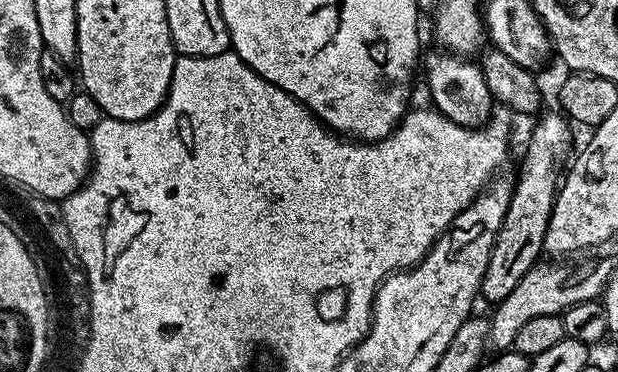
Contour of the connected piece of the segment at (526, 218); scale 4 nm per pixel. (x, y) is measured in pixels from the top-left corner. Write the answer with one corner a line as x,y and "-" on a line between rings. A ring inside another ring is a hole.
543,112
537,118
539,121
535,123
534,130
526,141
526,154
522,157
522,170
518,173
519,181
513,182
514,194
508,203
504,223
494,240
492,255
482,279
480,297
481,300
490,301
489,303
497,303
512,295
512,287
516,287
516,283
520,283
520,279
524,279
526,272
539,264
543,256
542,244
548,231
554,198
558,196
560,174
563,172
564,162
571,156
571,122
561,112
553,112

